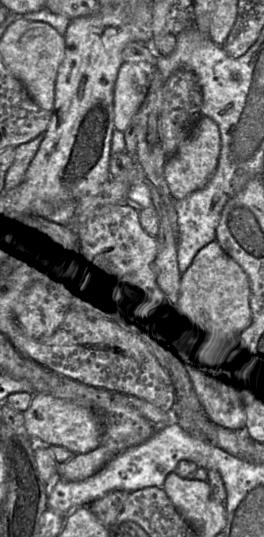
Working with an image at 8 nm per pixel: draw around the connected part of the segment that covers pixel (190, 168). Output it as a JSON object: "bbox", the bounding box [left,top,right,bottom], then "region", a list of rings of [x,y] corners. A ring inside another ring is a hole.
{"bbox":[164,116,220,201],"region":[[[200,116],[189,136],[165,163],[164,177],[174,201],[186,198],[208,183],[216,170],[220,149],[218,125],[208,116]]]}

